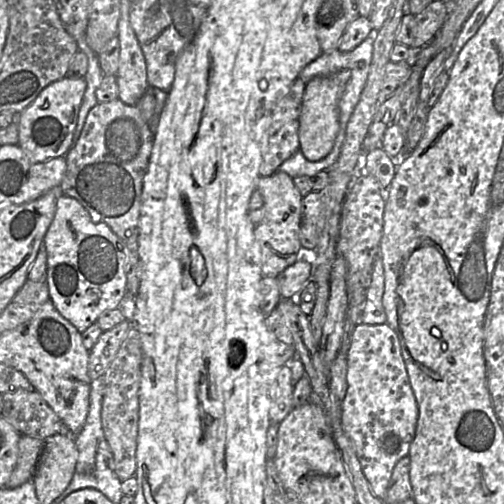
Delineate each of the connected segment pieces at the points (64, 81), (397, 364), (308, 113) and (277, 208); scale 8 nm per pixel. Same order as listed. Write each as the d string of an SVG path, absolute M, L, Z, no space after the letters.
M64 77L46 86L35 100L16 117L18 146L32 162L63 157L72 147L79 109L86 89L84 78Z
M358 323L353 329L347 352L347 391L341 410L343 429L355 447L369 486L376 497L385 501L393 469L401 458L409 456L418 422L416 398L400 341L388 323L374 325Z
M341 70L331 76L316 77L306 84L299 118L299 150L311 162L324 159L333 149L340 128L339 100L350 76L351 70Z
M282 171L269 176L260 176L256 189L263 198L262 218L254 227L254 237L259 245L263 276L276 277L288 266L297 261L301 247L299 242L299 224L302 196L293 183L293 178Z

